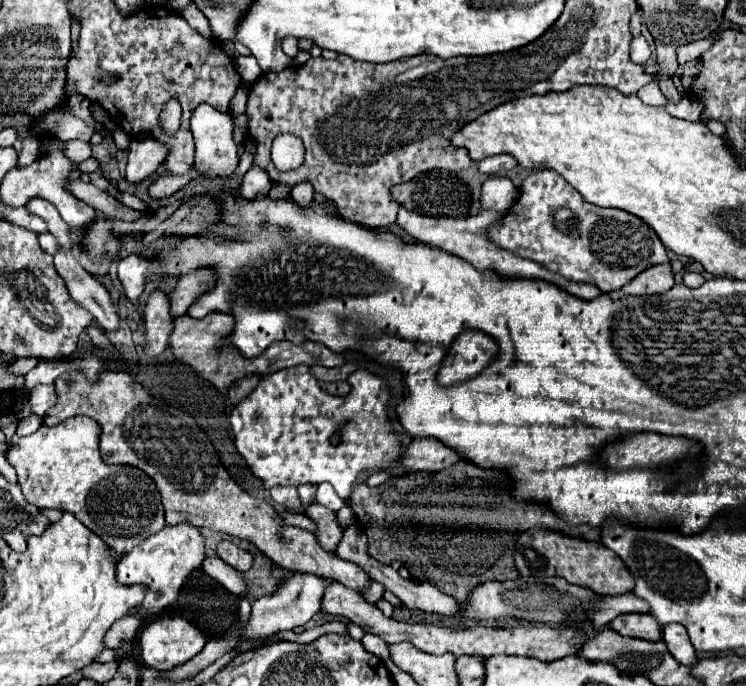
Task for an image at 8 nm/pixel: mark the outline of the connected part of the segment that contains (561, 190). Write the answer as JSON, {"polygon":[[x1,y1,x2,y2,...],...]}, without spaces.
{"polygon":[[540,170,530,174,522,186,518,188,518,198,510,206,510,210,488,228,486,236,500,248,528,258,542,268,560,274,566,280,572,282,588,282,598,286,602,292,620,290,624,284,628,284,632,278,636,278,642,270,668,262,668,250,662,244,662,240,652,232,652,228,642,222,638,216,618,210,618,208,600,208,594,204,588,204,560,174,552,170]]}

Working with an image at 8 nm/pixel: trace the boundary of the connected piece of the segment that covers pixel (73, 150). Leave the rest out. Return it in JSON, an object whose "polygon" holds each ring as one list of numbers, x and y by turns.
{"polygon":[[70,140,70,142,64,142,64,146,66,146,66,148,64,148,64,156,66,156,74,166,78,166,80,162,84,162,86,158,92,156,88,142]]}

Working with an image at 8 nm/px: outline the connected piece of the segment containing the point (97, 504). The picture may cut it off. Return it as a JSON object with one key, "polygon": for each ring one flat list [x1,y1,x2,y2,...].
{"polygon":[[74,416,58,426,42,424,38,432,18,438,10,452,8,462,16,468,18,484,24,498,38,508,58,508,72,512,86,528,98,534,118,556,128,554,138,542,144,542,148,536,156,534,166,526,164,506,160,500,160,490,154,480,148,478,140,468,126,464,106,464,100,456,100,424,88,416]]}

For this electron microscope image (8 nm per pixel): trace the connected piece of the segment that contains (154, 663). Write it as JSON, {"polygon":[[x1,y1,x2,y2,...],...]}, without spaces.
{"polygon":[[160,616,140,630,138,650,140,650,140,658,146,666,150,666,154,670,170,670,172,666,184,664,190,658,194,658,204,648,204,644,206,644,206,636,200,634,200,630,196,630,188,620]]}

